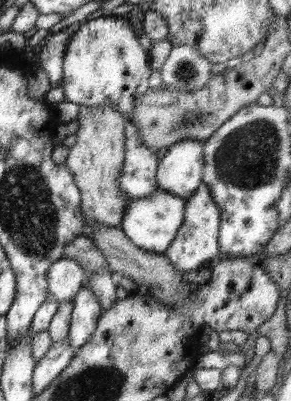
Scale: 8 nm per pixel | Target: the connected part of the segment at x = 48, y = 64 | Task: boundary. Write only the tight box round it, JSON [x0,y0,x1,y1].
[39,32,69,88]

